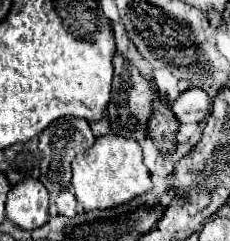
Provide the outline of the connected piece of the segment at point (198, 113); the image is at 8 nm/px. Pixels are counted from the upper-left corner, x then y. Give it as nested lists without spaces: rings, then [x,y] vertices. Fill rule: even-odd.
[[[190,87],[174,101],[172,111],[174,111],[174,115],[178,117],[180,123],[204,121],[206,113],[210,111],[210,97],[204,89]]]

